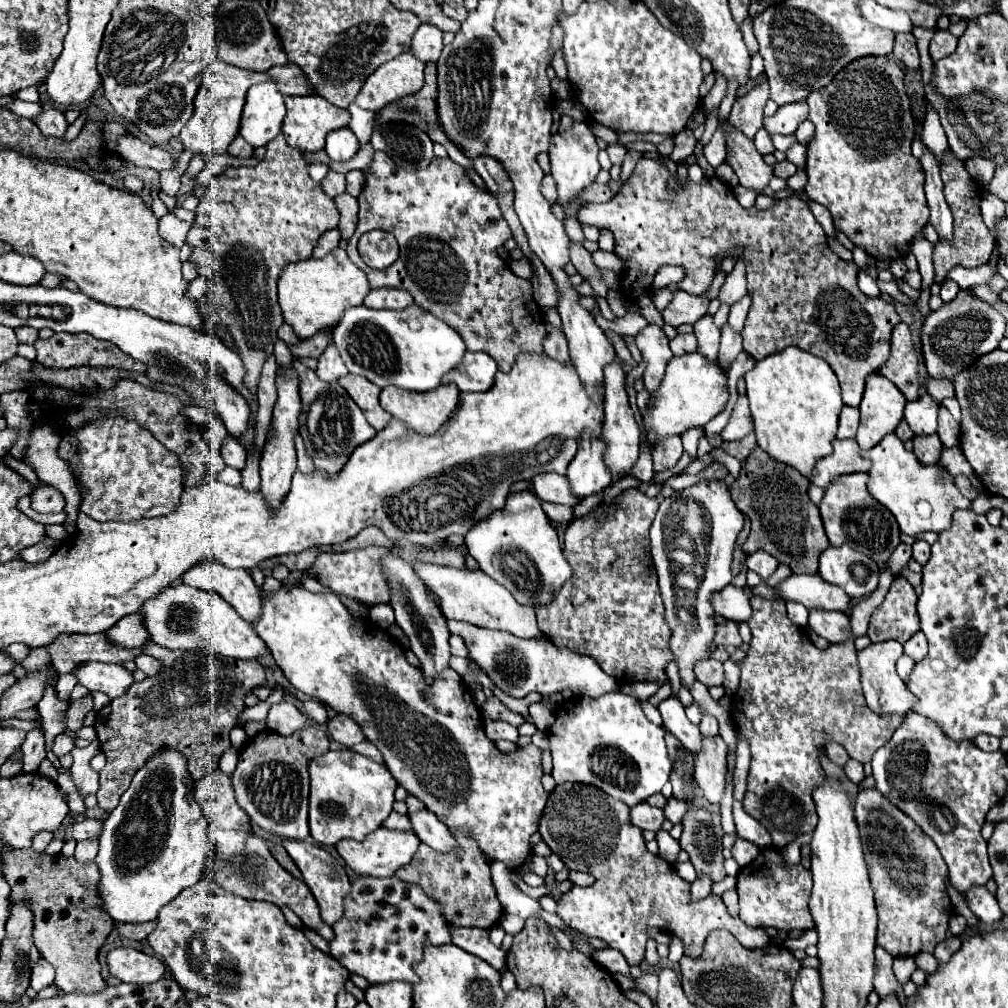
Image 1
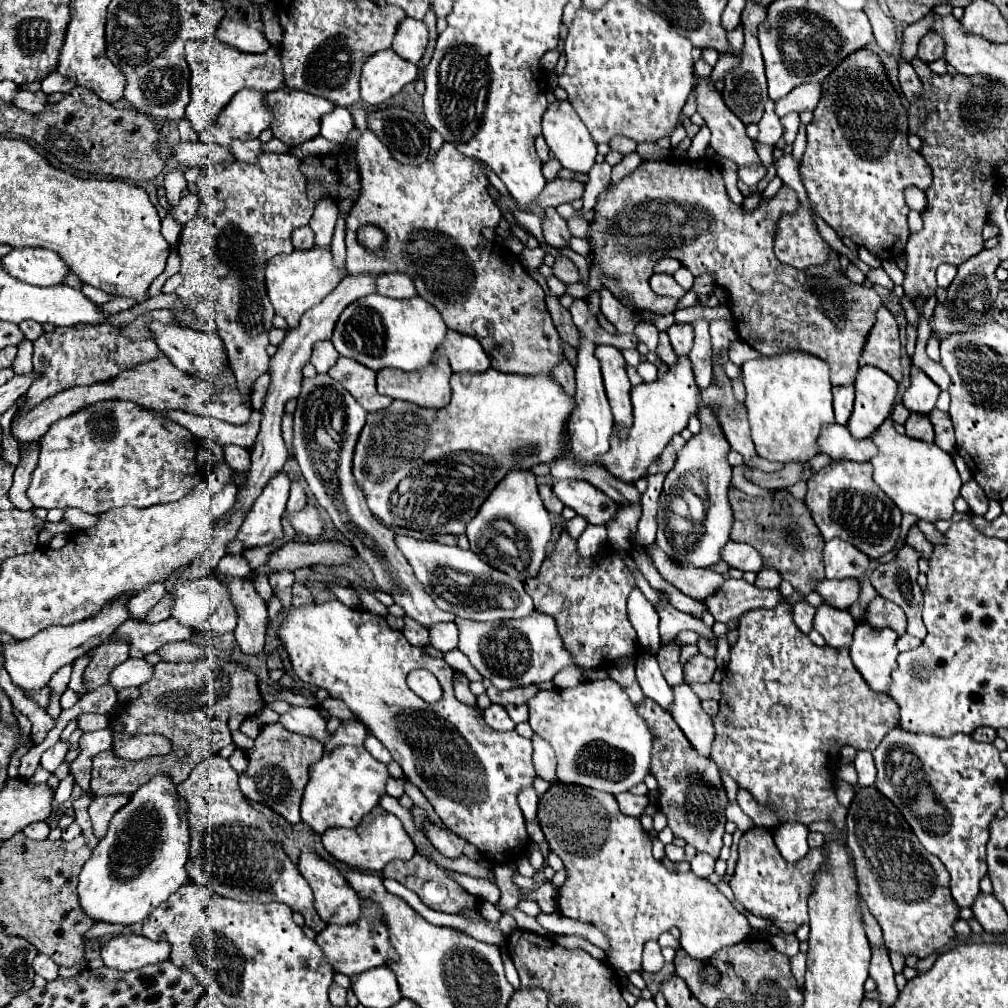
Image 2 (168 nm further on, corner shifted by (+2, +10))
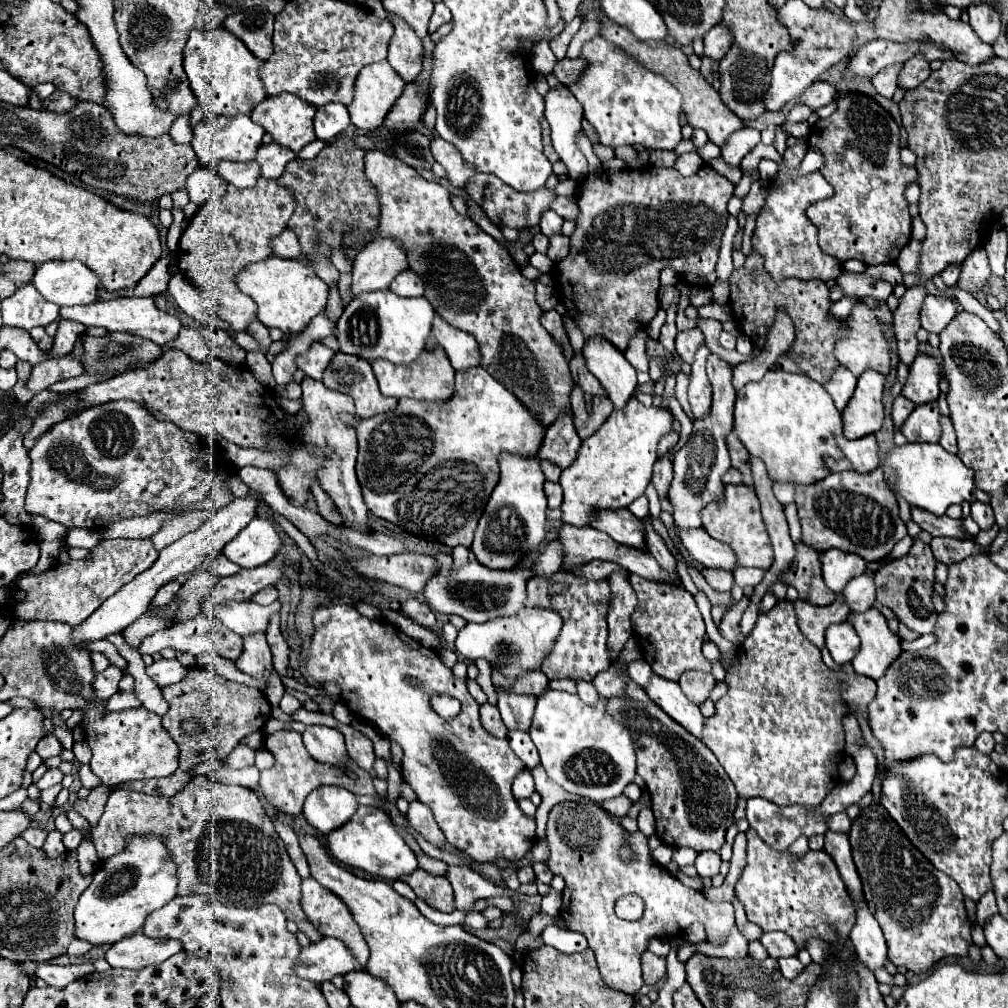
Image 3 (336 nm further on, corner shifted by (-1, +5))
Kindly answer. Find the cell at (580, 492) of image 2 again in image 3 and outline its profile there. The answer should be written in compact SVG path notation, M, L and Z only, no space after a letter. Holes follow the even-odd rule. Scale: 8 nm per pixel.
M628 508L594 512L590 526L606 532L618 544L634 546L638 550L646 550L644 522L638 520L636 516L632 516L632 512Z

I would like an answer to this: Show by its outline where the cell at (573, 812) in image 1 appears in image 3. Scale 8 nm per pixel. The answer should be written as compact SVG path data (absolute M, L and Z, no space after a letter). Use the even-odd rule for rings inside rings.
M576 802L556 804L548 816L546 838L550 846L548 868L566 882L560 916L566 918L570 930L588 938L588 946L596 952L602 980L618 992L636 994L642 988L640 956L650 938L674 936L698 920L706 926L708 938L718 944L718 940L728 938L730 930L736 926L734 908L728 902L714 904L702 892L684 886L666 868L658 868L650 856L648 838L642 832L628 836L636 858L632 862L622 862L618 858L618 848L626 840L624 828L612 822L602 808ZM624 894L638 894L644 900L646 910L640 920L626 922L614 914L614 904Z

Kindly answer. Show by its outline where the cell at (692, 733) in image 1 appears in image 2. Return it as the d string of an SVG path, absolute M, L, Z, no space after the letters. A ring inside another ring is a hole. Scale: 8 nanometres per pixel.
M651 653L641 655L635 663L635 669L637 669L637 681L639 681L645 697L653 699L657 705L661 705L665 711L669 711L671 701L673 701L673 689L663 679L655 657Z

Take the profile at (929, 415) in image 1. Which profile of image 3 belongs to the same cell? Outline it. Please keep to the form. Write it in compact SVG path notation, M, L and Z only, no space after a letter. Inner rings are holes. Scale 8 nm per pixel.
M918 354L910 366L910 374L902 388L902 396L912 400L916 406L934 402L940 396L940 388L938 388L940 378L942 378L942 370L938 360L928 354Z

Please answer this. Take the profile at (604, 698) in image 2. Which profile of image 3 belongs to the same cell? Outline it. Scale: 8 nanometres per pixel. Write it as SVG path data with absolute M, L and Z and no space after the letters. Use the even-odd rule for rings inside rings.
M546 690L536 704L534 722L530 728L530 738L540 752L540 762L550 780L560 784L566 792L574 792L596 802L604 802L622 794L624 786L630 784L636 776L636 754L630 732L606 716L606 698L600 698L598 706L586 706L578 694L568 694L560 690Z

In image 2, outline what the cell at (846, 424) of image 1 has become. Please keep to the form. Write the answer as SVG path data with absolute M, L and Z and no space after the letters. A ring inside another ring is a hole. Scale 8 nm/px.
M851 385L833 389L833 409L835 409L835 421L839 425L847 425L853 413L853 401L855 401L855 389Z

